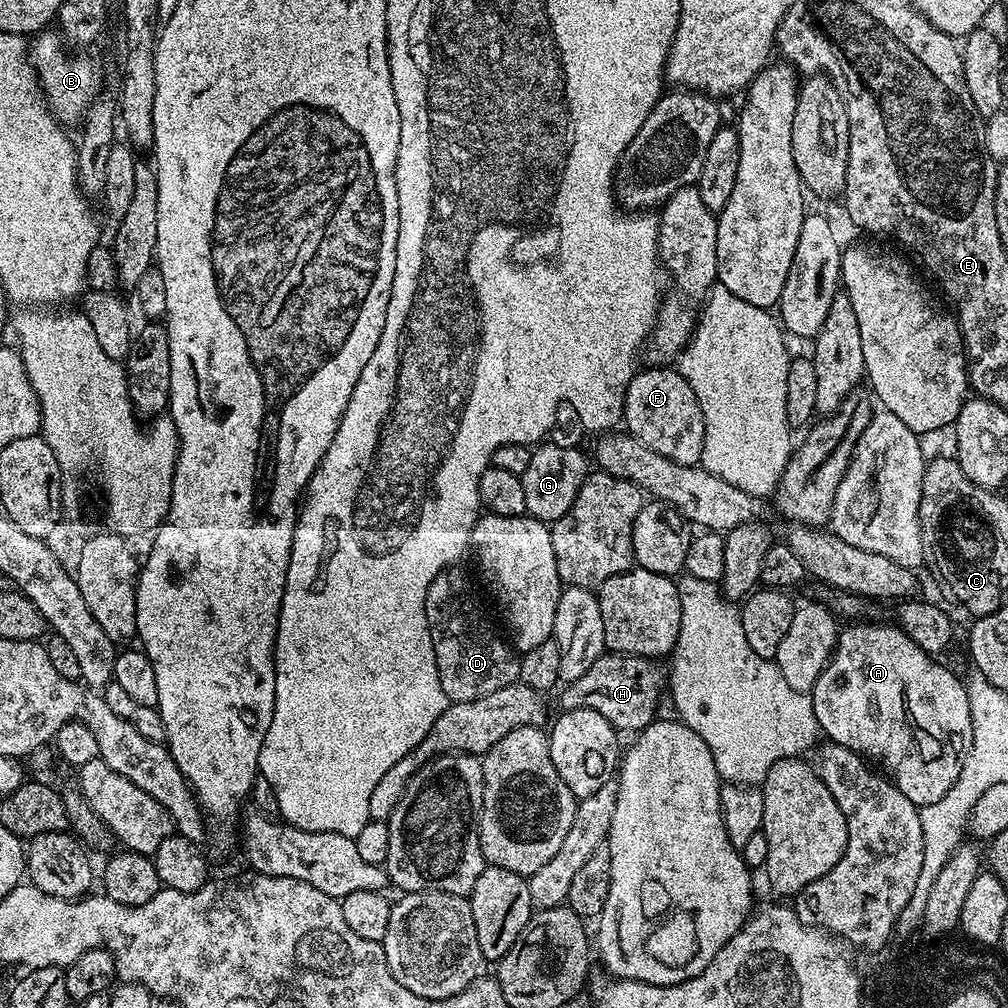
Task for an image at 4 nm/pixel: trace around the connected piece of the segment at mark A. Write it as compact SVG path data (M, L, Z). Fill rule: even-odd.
M868 622L849 623L847 625L848 629L845 632L843 629L837 635L836 650L832 653L831 660L828 661L828 664L822 670L822 674L814 682L810 693L812 705L814 706L814 718L818 718L818 726L821 733L831 743L846 746L850 750L859 752L875 761L886 773L888 779L896 785L896 788L902 790L902 794L906 794L906 798L910 798L910 802L914 802L918 806L923 806L930 802L938 802L938 798L942 798L942 794L946 794L946 790L950 790L950 786L954 786L954 782L958 778L958 770L962 770L962 762L972 745L972 715L970 714L970 702L968 701L968 690L965 681L963 679L959 680L946 665L939 664L941 661L937 657L929 656L928 653L923 652L904 633L903 628L899 626L891 628L888 624L864 623Z

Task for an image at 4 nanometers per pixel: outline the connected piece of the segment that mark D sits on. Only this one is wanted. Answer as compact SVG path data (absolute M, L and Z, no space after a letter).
M453 566L437 574L427 591L424 609L431 630L439 682L451 703L473 701L519 681L521 664L511 645L496 634L474 594L468 576Z

